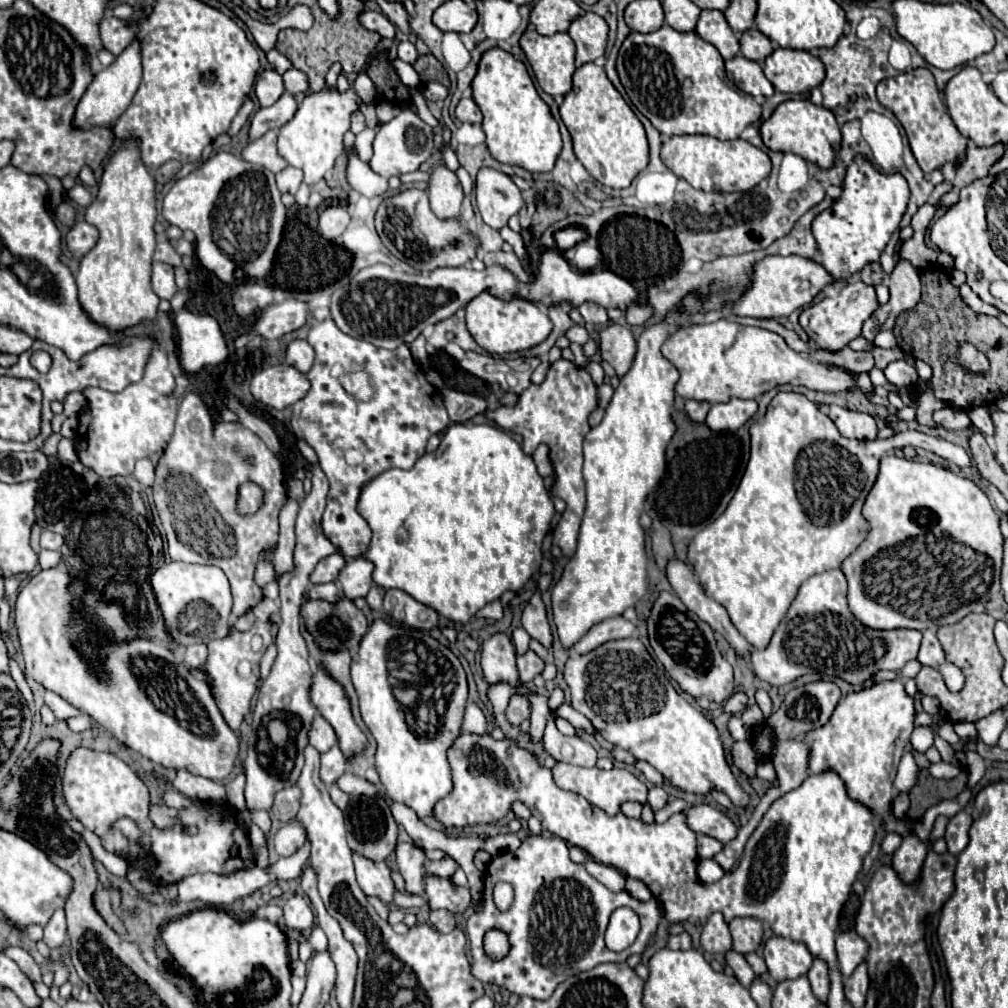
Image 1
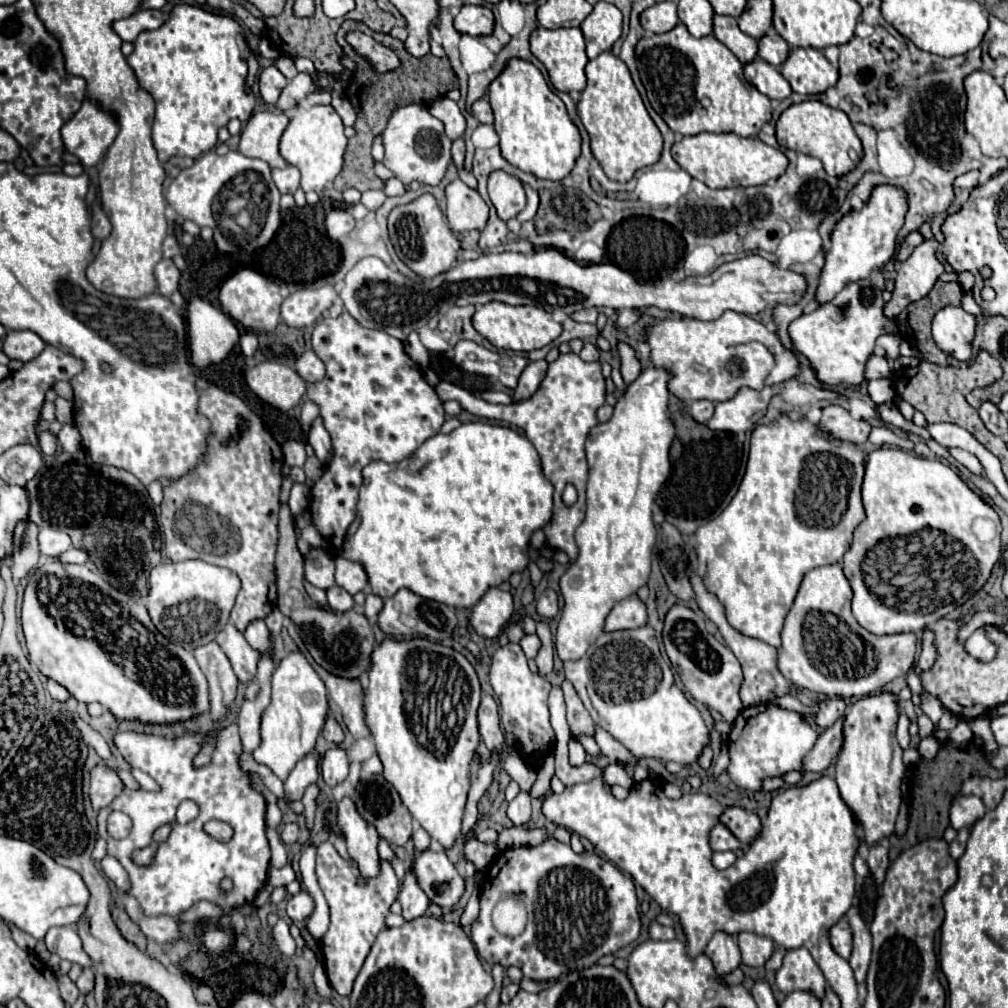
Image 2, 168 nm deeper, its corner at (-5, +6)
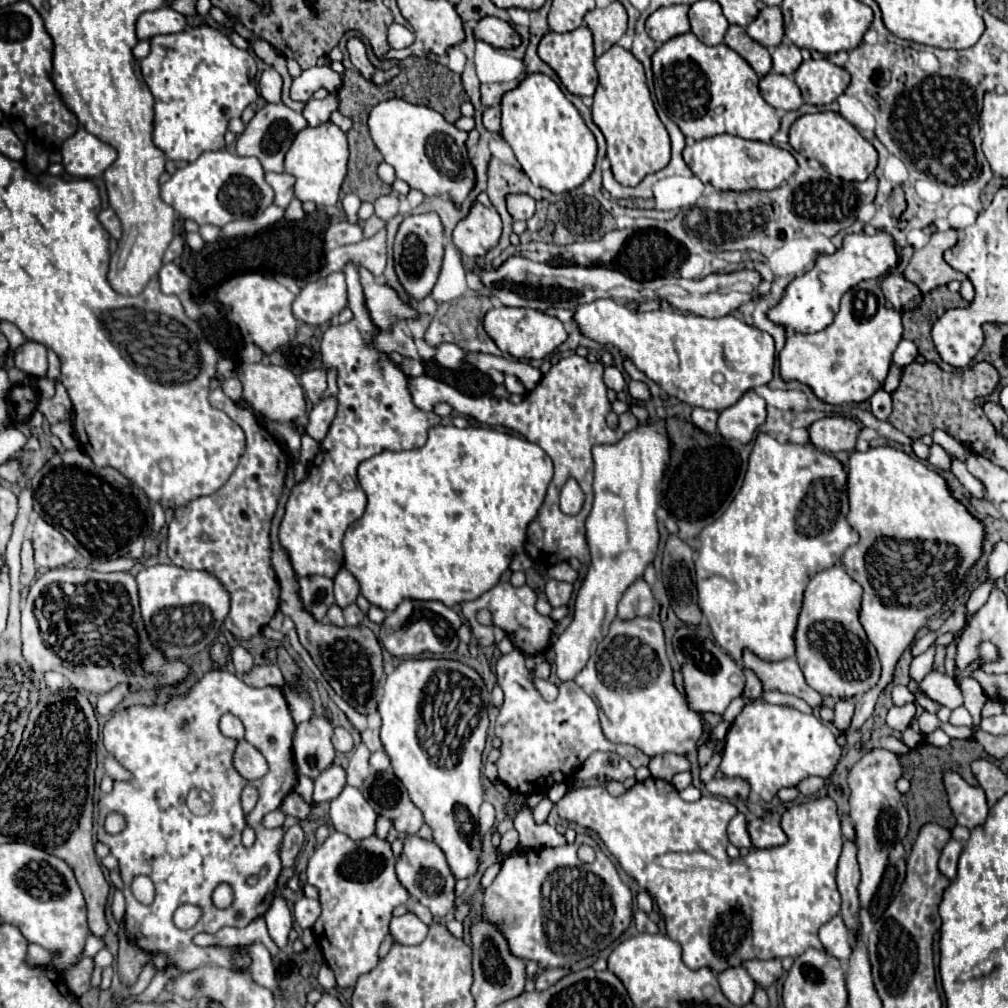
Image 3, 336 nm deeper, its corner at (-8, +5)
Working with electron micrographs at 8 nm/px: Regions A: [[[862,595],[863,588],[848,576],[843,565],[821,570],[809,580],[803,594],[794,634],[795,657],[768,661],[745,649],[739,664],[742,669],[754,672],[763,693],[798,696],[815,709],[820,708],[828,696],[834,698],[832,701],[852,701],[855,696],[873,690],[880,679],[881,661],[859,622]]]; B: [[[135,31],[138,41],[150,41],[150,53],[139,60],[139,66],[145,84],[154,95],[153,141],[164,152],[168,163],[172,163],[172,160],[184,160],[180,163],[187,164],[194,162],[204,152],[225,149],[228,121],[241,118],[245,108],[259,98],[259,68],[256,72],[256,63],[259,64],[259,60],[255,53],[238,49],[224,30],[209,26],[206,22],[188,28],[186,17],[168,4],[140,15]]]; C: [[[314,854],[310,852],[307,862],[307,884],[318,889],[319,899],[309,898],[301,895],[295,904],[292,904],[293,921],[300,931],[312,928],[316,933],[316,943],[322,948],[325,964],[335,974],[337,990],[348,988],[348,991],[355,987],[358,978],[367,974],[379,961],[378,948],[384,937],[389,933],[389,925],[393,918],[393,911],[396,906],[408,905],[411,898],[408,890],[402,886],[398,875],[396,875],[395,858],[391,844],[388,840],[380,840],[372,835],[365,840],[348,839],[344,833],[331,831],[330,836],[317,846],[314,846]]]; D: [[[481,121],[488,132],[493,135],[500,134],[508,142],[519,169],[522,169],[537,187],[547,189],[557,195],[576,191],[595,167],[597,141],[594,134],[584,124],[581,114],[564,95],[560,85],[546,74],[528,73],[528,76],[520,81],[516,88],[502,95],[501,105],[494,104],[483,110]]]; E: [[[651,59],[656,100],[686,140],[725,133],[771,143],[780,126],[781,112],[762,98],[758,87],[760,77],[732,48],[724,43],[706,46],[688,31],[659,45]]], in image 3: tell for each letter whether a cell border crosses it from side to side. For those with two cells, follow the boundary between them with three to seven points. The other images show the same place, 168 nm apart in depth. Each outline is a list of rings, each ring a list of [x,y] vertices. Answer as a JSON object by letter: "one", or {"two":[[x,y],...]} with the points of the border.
{"A":{"two":[[795,657],[803,679],[824,699]]},"B":{"two":[[187,28],[178,32],[154,35],[148,39]]},"C":{"two":[[319,899],[320,913],[312,927]]},"D":{"two":[[501,105],[500,119],[499,133]]},"E":"one"}

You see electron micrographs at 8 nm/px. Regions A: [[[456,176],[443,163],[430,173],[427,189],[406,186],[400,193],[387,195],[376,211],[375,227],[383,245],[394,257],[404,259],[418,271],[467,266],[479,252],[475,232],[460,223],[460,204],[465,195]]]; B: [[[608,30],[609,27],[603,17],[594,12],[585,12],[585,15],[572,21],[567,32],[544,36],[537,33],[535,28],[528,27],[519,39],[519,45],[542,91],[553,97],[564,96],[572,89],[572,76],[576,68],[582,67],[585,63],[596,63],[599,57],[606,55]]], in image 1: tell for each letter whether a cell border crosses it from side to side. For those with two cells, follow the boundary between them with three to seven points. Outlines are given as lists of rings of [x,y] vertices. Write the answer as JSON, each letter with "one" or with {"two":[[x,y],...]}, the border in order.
{"A":{"two":[[426,189],[428,203],[434,213],[440,217],[459,217]]},"B":{"two":[[567,32],[574,43],[574,64],[577,67]]}}

